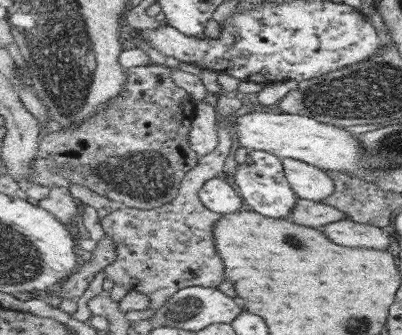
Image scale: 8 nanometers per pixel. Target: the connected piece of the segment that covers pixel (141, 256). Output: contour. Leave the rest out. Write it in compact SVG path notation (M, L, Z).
M219 115L218 123L223 123L223 125L221 125L221 131L218 131L220 139L218 147L209 155L205 155L205 158L199 159L197 167L187 173L178 196L170 204L153 209L137 209L122 205L113 208L111 213L101 219L103 228L107 231L109 238L113 239L118 246L117 261L106 267L105 276L114 284L129 288L129 291L135 290L147 295L149 297L149 307L153 309L157 310L163 307L175 293L187 287L219 287L223 277L225 277L223 258L219 254L217 244L215 244L216 226L224 215L215 213L206 205L203 205L199 193L207 181L222 176L223 170L232 163L233 150L237 141L234 125L231 122L235 119L235 117Z

